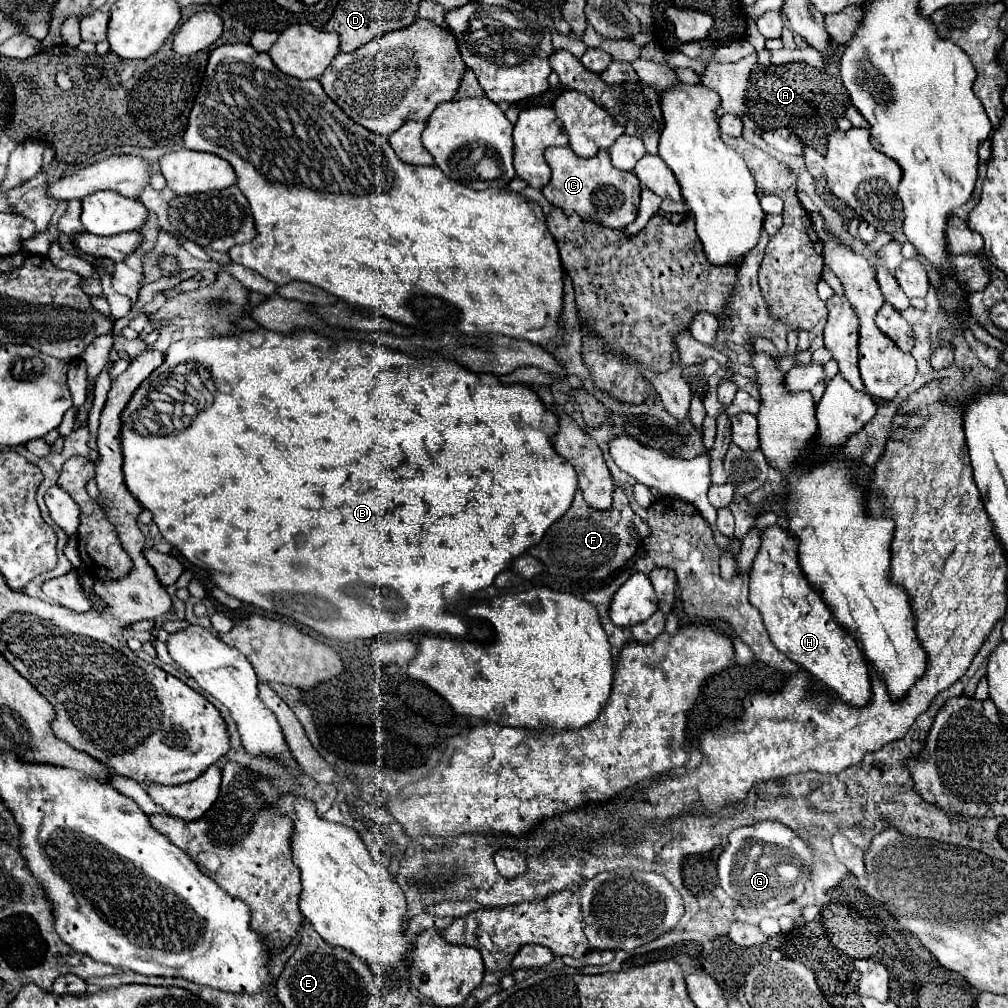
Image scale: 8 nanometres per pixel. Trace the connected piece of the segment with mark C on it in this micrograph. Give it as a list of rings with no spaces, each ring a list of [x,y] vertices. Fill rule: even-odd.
[[[562,145],[548,147],[544,157],[552,169],[550,183],[542,189],[548,203],[562,209],[566,215],[576,213],[584,221],[612,229],[624,229],[636,219],[640,205],[640,181],[634,173],[614,169],[606,151],[598,151],[594,157],[584,159],[576,155],[568,145]]]

